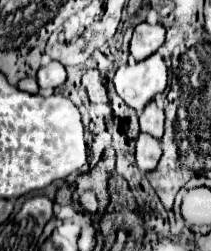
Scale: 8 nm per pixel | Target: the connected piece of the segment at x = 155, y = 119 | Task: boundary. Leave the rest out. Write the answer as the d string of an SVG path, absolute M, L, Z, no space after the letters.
M148 103L148 107L142 111L142 117L140 117L140 131L142 133L152 133L154 137L162 139L162 133L164 133L164 111L158 109L152 103Z

